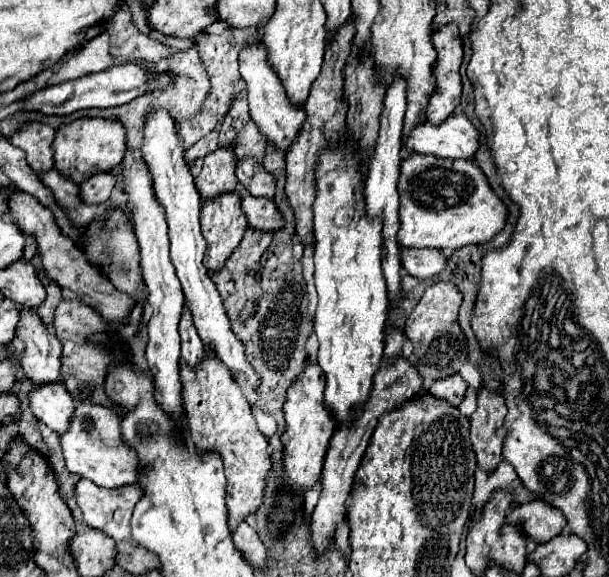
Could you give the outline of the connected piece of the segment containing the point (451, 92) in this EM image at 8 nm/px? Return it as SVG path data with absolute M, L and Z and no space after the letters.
M447 23L431 33L437 59L433 65L435 89L427 103L427 119L431 123L441 123L445 115L451 115L461 101L461 77L459 67L463 61L463 43L459 29L453 23Z

